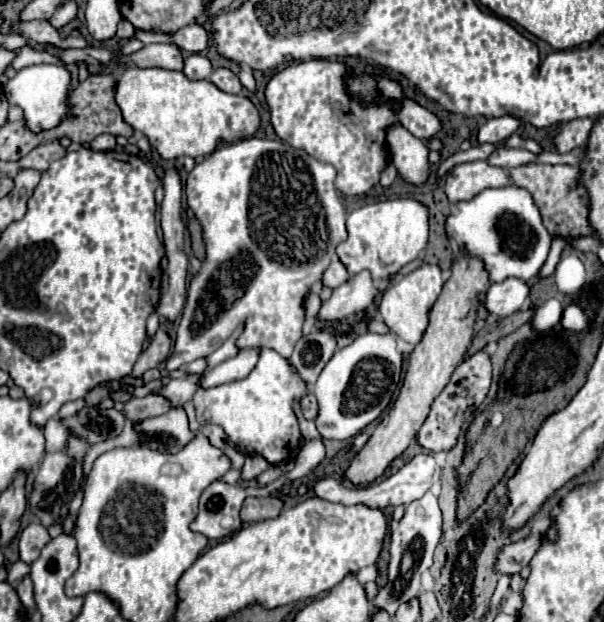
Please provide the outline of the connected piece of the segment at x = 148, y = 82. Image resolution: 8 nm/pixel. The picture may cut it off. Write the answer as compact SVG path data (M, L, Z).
M126 66L114 90L124 122L142 132L166 160L212 154L220 144L250 138L260 124L258 110L246 96L222 92L210 80L188 80L184 72Z

